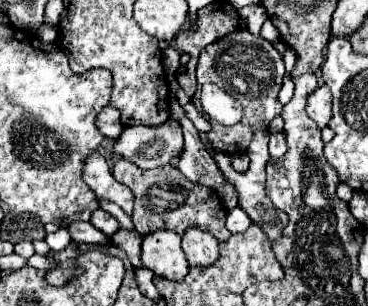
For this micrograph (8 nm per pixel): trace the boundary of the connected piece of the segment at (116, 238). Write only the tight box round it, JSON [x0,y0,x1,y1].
[112,230,142,268]

